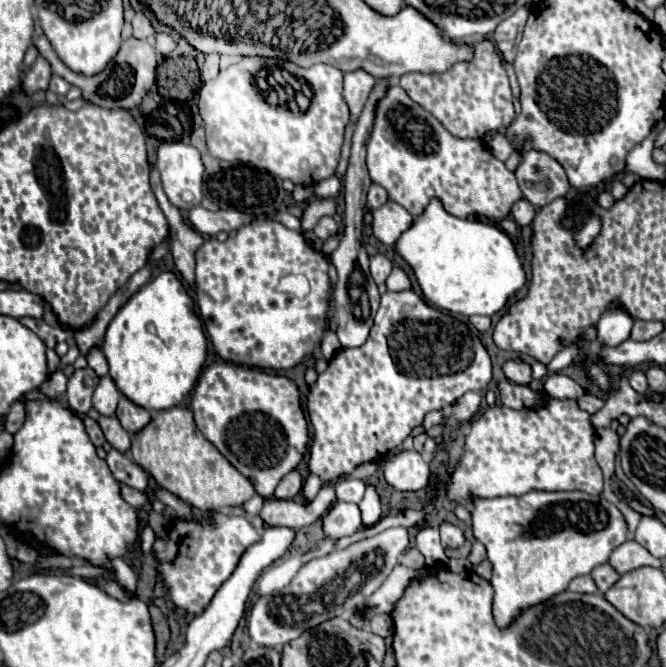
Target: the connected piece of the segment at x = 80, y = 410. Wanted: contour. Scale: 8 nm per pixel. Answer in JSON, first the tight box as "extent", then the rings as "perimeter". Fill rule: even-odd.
{"extent":[66,367,98,415],"perimeter":[[[90,367],[78,369],[68,379],[66,401],[76,415],[86,415],[92,409],[92,393],[96,389],[96,383],[98,383],[98,377]]]}

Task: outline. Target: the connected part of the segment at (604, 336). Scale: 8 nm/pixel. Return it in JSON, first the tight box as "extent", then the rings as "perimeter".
{"extent":[596,301,632,345],"perimeter":[[[614,301],[600,317],[596,329],[598,329],[598,341],[602,345],[620,345],[622,341],[628,339],[630,329],[632,329],[632,315],[618,303]]]}

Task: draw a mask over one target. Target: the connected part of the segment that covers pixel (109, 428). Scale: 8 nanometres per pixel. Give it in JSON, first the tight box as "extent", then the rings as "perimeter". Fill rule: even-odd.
{"extent":[98,417,130,453],"perimeter":[[[100,417],[98,419],[100,423],[100,429],[106,437],[106,441],[120,453],[128,453],[130,451],[130,433],[126,433],[122,427],[120,427],[120,421],[116,417]]]}

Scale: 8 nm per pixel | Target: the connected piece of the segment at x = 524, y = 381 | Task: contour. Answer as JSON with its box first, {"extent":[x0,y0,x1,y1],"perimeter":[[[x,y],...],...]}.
{"extent":[504,361,532,385],"perimeter":[[[508,361],[504,363],[504,375],[508,381],[518,383],[518,385],[528,385],[532,381],[532,367],[528,363],[516,363],[516,361]]]}

